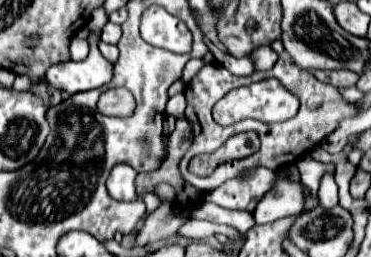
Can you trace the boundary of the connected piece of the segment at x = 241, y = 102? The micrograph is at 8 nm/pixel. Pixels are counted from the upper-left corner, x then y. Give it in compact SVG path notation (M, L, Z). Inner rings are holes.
M263 79L259 83L251 83L247 87L239 87L229 91L215 107L213 107L213 119L219 125L233 125L241 119L257 119L263 123L279 123L279 121L287 121L291 117L295 117L299 109L299 101L297 95L293 95L291 91L287 91L281 83L277 83L277 79Z

